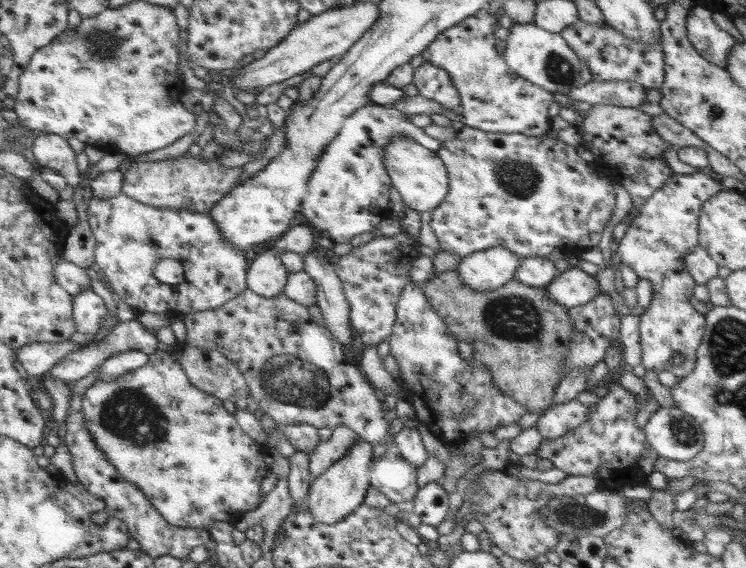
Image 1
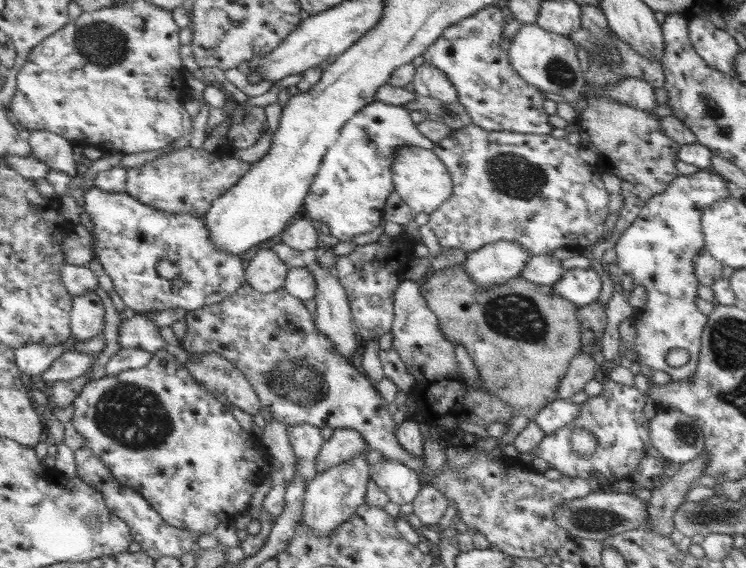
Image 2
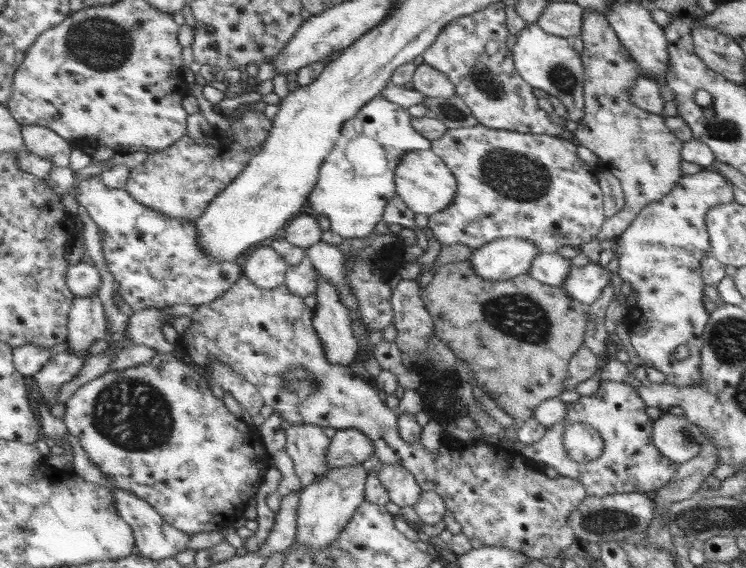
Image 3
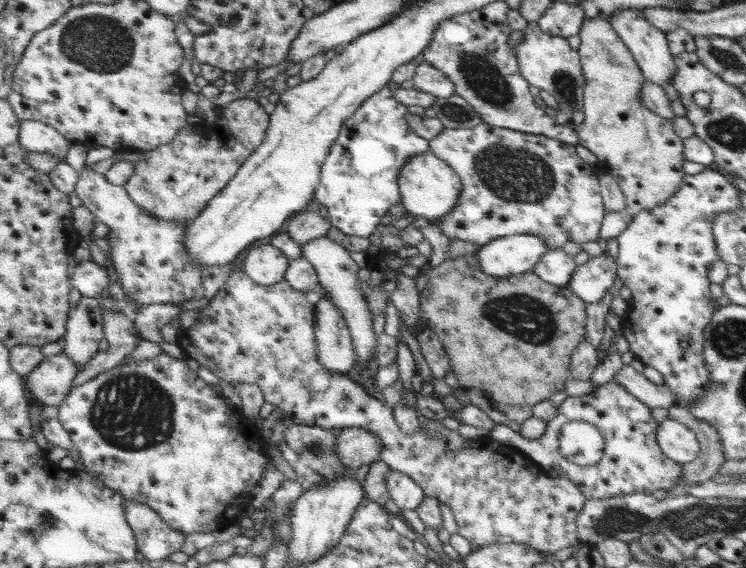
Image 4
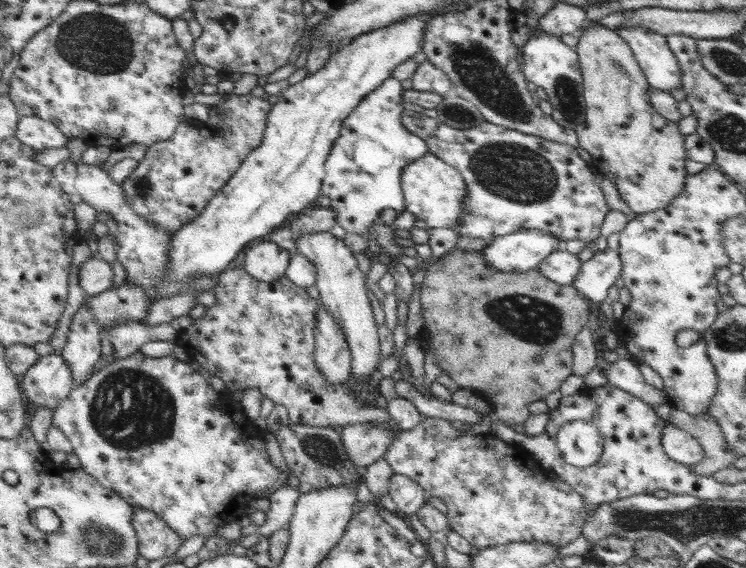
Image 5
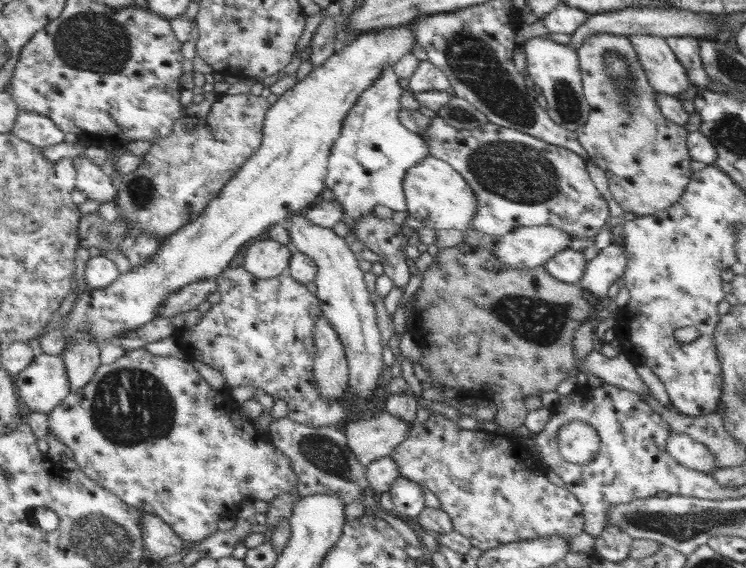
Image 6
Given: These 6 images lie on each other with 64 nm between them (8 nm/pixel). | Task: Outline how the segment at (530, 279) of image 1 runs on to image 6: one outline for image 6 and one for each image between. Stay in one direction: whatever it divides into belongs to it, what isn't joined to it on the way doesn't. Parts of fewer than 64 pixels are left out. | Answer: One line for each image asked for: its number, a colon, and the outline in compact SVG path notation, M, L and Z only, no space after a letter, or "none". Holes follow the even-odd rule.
2: M537 254L531 256L529 262L525 264L523 272L519 276L527 278L529 282L543 284L543 286L555 286L555 282L561 278L565 268L561 268L561 260L553 258L551 254Z
3: M553 252L553 254L539 254L531 262L531 268L527 274L547 286L561 286L571 270L573 270L571 260Z
4: M557 248L543 254L533 266L533 272L553 286L567 286L575 268L577 264L573 262L573 256L567 256L561 248Z
5: M561 248L551 252L551 256L547 256L537 268L551 282L557 282L561 286L571 286L579 274L581 264L583 262L577 258L577 254L569 254L567 250Z
6: M567 248L567 250L555 254L553 258L549 258L543 266L557 280L567 282L567 284L577 284L583 278L587 262L589 260L585 260L583 252L575 252L571 248Z

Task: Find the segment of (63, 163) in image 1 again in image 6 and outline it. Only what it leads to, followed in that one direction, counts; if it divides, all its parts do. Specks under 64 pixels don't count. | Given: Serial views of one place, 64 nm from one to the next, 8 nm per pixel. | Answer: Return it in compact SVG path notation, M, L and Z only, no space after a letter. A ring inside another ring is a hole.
M23 108L19 112L19 118L15 120L11 134L19 136L35 146L41 146L41 148L49 148L49 146L65 142L65 134L57 126L55 120L51 120L49 116L43 116L39 112L31 112L31 110L23 110Z

